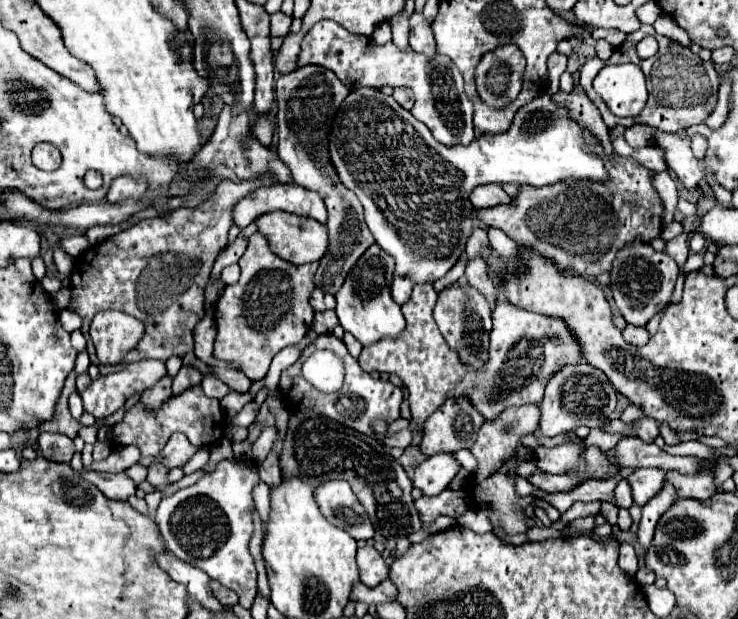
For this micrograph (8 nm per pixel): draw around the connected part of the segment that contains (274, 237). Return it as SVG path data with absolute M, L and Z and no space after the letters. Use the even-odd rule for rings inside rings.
M268 212L260 218L254 220L254 224L258 226L258 232L264 234L268 238L268 244L270 244L270 250L292 262L292 264L306 264L306 262L314 262L318 258L324 256L326 248L328 248L328 230L324 224L318 224L314 222L312 218L300 218L296 214L290 214L290 212Z

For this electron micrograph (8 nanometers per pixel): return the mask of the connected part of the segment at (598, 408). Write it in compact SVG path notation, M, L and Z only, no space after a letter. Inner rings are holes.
M586 362L576 366L564 366L560 372L552 376L552 380L546 386L546 394L540 404L542 410L540 432L544 436L556 436L578 426L602 428L604 422L614 412L614 408L616 408L616 390L608 382L604 372L596 370Z

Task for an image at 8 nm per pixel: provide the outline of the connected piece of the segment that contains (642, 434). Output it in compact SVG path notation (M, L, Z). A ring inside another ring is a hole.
M642 418L636 422L634 426L636 430L636 436L644 442L654 442L654 438L658 436L658 422L652 420L652 418Z

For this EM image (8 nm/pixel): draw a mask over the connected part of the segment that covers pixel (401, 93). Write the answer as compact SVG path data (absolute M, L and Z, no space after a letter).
M394 88L394 100L402 106L402 108L406 108L406 110L410 110L412 108L412 104L414 104L414 96L412 96L412 90L408 90L408 88Z

